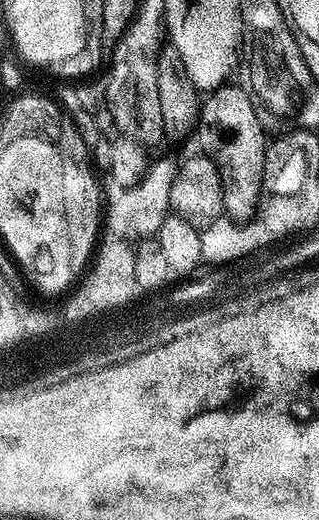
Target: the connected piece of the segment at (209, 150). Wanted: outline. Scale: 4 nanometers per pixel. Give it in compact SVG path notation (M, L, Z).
M220 85L205 95L206 103L204 101L201 103L200 113L196 118L198 120L198 142L203 146L199 147L207 155L214 158L222 173L226 206L230 206L230 210L250 214L250 206L254 206L254 194L258 194L258 188L262 185L262 177L264 176L264 156L268 145L265 130L267 127L264 125L263 119L258 117L256 108L252 108L252 100L248 100L248 92L243 90L241 85L230 85Z

